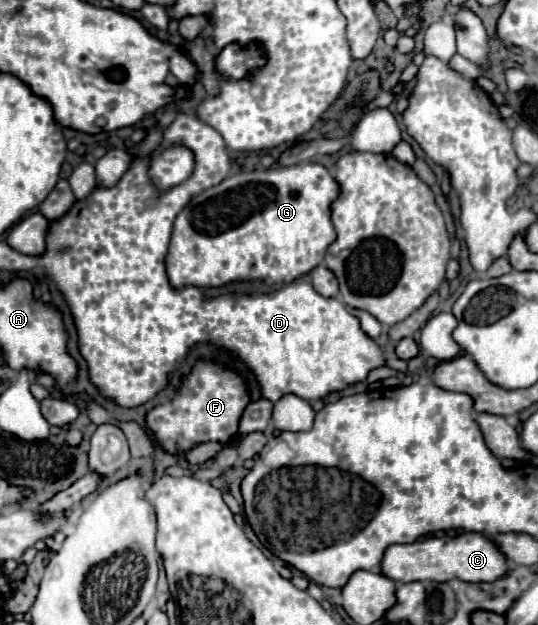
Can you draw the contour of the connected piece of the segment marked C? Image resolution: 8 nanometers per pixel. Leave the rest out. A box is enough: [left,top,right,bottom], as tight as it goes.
[382,533,508,583]

